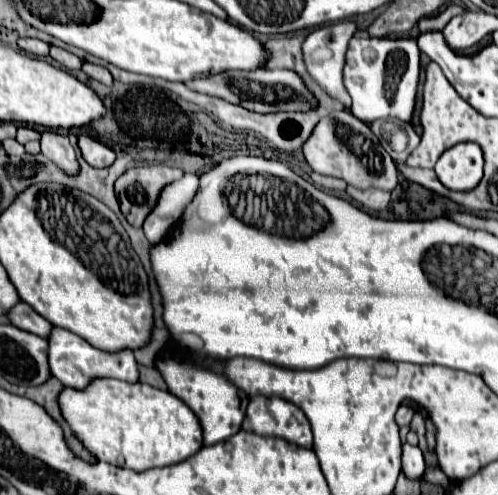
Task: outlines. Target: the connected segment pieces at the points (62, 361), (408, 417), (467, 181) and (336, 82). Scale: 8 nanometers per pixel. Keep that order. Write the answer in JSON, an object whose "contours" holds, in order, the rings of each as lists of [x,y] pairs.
{"contours":[[[[54,327],[54,333],[50,333],[48,337],[48,363],[50,363],[52,375],[62,385],[68,385],[74,389],[84,389],[88,381],[94,377],[114,377],[122,381],[138,381],[138,363],[130,349],[120,349],[114,353],[100,351],[92,347],[88,341],[84,341],[82,337],[74,335],[72,331],[66,331],[60,327]]],[[[402,405],[402,407],[398,409],[398,413],[396,413],[396,421],[398,421],[398,425],[400,425],[400,427],[410,425],[414,413],[416,413],[416,411],[414,411],[410,405]]],[[[452,147],[442,153],[434,171],[440,183],[452,191],[474,189],[482,179],[482,151]]],[[[342,21],[342,23],[334,23],[334,25],[326,25],[320,29],[314,29],[304,45],[302,45],[302,55],[304,55],[304,65],[306,71],[310,73],[310,77],[314,77],[314,81],[336,101],[340,101],[346,109],[350,109],[350,95],[346,93],[344,81],[342,81],[342,69],[346,63],[346,49],[348,49],[348,41],[352,39],[356,31],[356,25],[352,21]]]]}

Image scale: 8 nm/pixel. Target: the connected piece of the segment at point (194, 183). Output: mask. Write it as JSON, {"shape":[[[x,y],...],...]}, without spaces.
{"shape":[[[186,173],[182,179],[172,181],[162,189],[162,195],[158,197],[158,205],[154,205],[152,213],[146,217],[146,223],[142,225],[142,231],[146,239],[154,245],[166,239],[170,229],[178,223],[184,207],[192,201],[198,189],[198,175]]]}

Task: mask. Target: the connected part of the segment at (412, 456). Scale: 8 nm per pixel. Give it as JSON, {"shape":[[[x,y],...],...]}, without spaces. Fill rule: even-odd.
{"shape":[[[404,443],[402,445],[402,471],[410,479],[414,479],[414,477],[422,477],[424,475],[424,469],[426,469],[426,463],[424,463],[422,449]]]}

